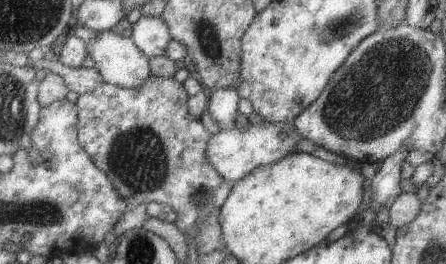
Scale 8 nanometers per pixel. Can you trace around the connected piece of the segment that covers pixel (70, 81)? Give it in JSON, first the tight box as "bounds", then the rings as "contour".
{"bounds":[32,58,102,95],"contour":[[[57,58],[54,60],[37,60],[33,62],[32,68],[45,70],[45,72],[51,72],[61,76],[65,86],[69,88],[69,91],[74,91],[78,95],[91,92],[99,84],[102,84],[101,76],[96,72],[94,68],[70,68],[63,66],[61,62],[58,62]]]}

